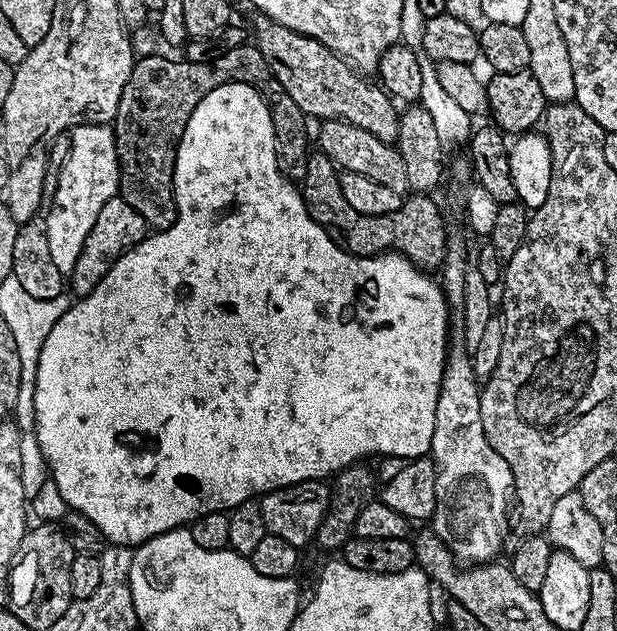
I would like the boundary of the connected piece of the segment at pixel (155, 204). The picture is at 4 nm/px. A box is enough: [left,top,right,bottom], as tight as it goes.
[111,44,311,228]

